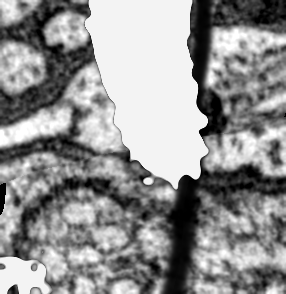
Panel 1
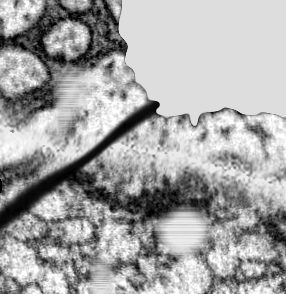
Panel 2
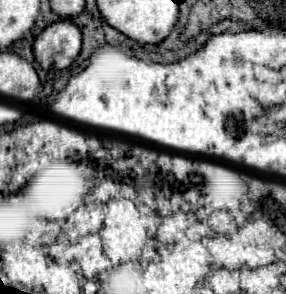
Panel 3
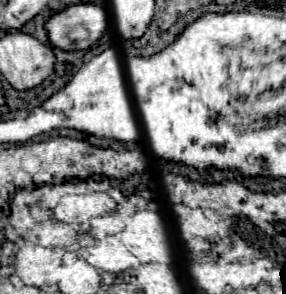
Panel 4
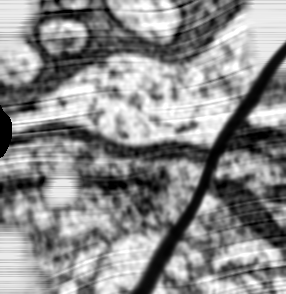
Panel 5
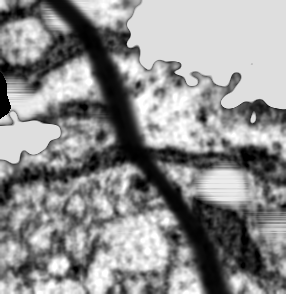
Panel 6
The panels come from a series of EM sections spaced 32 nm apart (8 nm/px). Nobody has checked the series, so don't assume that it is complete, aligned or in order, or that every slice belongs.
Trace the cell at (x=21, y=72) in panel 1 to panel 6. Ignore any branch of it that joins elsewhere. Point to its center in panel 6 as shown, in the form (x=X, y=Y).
(x=24, y=40)

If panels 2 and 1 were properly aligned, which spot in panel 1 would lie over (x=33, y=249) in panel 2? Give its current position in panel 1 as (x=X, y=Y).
(x=62, y=253)

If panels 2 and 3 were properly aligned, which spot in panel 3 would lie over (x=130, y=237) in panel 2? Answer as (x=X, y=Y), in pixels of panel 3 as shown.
(x=135, y=222)

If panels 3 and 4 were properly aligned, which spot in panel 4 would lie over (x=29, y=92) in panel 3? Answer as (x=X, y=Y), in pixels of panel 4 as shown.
(x=49, y=71)

